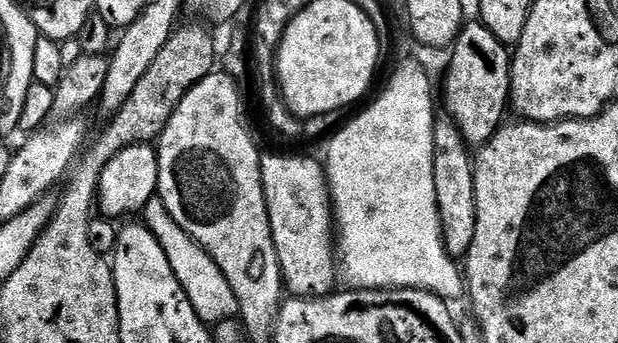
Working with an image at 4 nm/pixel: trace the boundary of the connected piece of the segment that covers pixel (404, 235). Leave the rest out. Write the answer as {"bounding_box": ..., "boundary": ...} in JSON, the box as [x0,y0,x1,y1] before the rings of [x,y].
{"bounding_box":[324,63,464,302],"boundary":[[[399,63],[390,85],[375,98],[374,104],[370,104],[355,120],[350,120],[330,140],[330,149],[324,155],[324,167],[326,169],[326,181],[330,183],[330,198],[334,209],[336,221],[336,256],[340,261],[340,276],[347,280],[351,289],[398,289],[420,288],[424,291],[434,292],[447,302],[454,302],[458,295],[464,292],[464,276],[456,265],[455,257],[446,253],[446,247],[442,241],[442,223],[440,222],[440,210],[438,209],[438,195],[436,194],[436,178],[432,178],[432,162],[434,161],[434,96],[430,93],[430,76],[418,64]]]}

